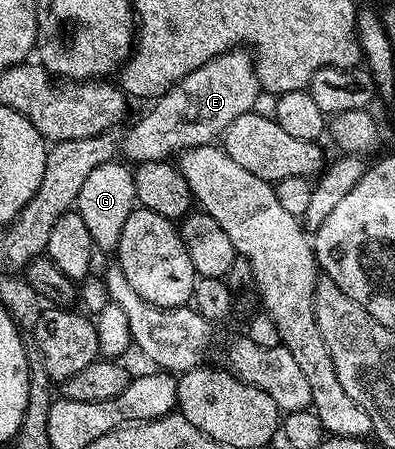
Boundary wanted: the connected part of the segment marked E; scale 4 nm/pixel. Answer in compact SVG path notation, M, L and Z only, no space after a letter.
M245 49L218 54L208 60L208 64L184 76L184 80L151 105L154 107L126 135L121 135L121 157L130 164L165 162L183 150L211 145L226 133L228 124L232 124L236 116L244 116L255 109L259 93L254 60Z

